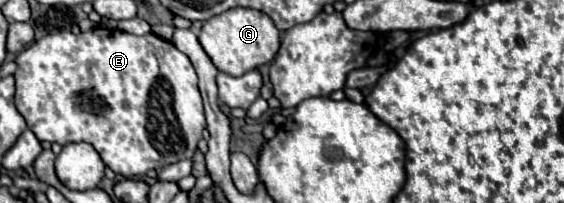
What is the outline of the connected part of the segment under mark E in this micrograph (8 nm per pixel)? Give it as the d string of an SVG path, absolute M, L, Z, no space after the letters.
M94 27L80 35L60 31L20 51L16 65L16 109L40 141L90 143L102 161L122 177L138 177L196 153L206 127L198 77L190 59L154 33L138 37L114 27Z

